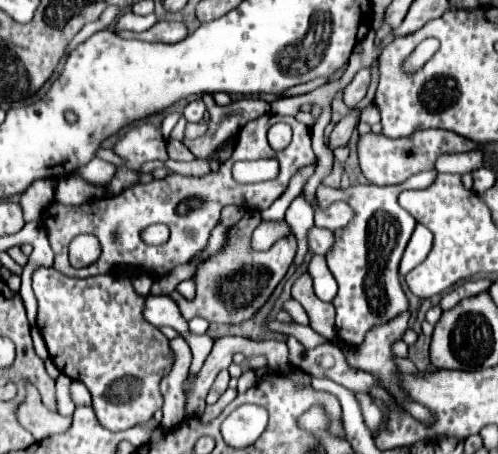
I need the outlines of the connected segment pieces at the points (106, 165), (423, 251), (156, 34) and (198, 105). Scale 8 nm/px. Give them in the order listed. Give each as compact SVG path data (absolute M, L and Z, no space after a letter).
M94 158L94 160L90 160L86 166L82 166L76 174L78 174L82 180L86 180L88 184L106 186L106 184L112 180L114 172L116 172L116 166L114 166L114 164Z
M418 224L410 242L408 242L408 246L406 246L406 252L402 256L400 274L406 276L412 268L416 268L428 256L430 248L432 248L432 232L426 226Z
M158 22L154 24L150 30L146 32L128 32L128 30L122 30L122 32L116 32L124 38L138 38L138 40L144 40L144 42L180 42L182 38L186 38L186 26L180 24L180 22Z
M194 100L186 106L186 120L188 122L200 122L204 118L204 112L206 112L206 106L202 100Z

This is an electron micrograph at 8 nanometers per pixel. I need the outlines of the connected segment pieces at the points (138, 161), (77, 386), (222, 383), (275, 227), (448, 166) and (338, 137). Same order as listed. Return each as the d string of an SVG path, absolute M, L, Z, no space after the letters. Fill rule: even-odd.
M146 120L124 132L112 150L126 162L126 168L134 172L142 172L142 166L150 160L168 160L166 141L162 132Z
M74 380L70 386L70 392L72 392L72 400L76 406L88 406L90 404L90 392L82 382Z
M222 370L222 372L216 376L216 380L214 380L214 384L212 384L212 388L210 388L208 396L206 396L206 404L214 404L214 402L226 392L226 388L228 388L228 380L230 380L228 370Z
M260 222L260 226L252 232L250 246L256 252L268 250L278 238L288 236L288 232L290 232L290 228L286 222Z
M464 152L464 154L444 154L436 162L438 172L452 172L452 174L466 174L474 172L482 166L482 152Z
M352 108L352 110L334 126L334 130L332 130L332 134L330 134L330 150L334 150L336 146L346 144L346 142L350 140L354 128L358 126L360 112L362 112L360 108Z

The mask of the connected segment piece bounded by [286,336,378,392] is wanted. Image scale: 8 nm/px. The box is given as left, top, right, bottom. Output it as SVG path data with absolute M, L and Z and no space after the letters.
M288 336L286 344L290 350L290 362L310 376L330 378L336 384L356 392L368 392L370 386L378 386L372 374L348 366L342 348L334 342L306 350L294 336Z

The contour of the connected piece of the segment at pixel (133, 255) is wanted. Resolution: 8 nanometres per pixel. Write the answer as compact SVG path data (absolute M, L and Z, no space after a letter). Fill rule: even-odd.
M264 114L258 120L250 120L242 128L242 134L238 132L234 152L230 160L220 164L218 172L210 172L202 178L198 176L182 176L182 174L168 174L164 180L152 180L150 184L134 184L126 188L122 194L112 198L100 198L82 206L62 206L54 202L42 216L48 240L54 248L54 266L66 274L66 276L98 276L108 274L114 266L132 266L146 270L148 276L160 278L172 272L180 264L188 264L200 250L206 248L212 228L220 222L220 212L224 206L238 206L238 208L268 208L276 198L284 194L288 188L290 178L306 166L316 164L316 154L310 146L310 130L306 130L304 124L300 124L292 116L278 116L278 114ZM286 122L292 126L292 142L286 150L274 152L268 146L266 132L272 124ZM276 158L280 162L280 174L274 180L268 182L254 182L254 184L240 184L232 178L232 164L238 160L268 160ZM152 224L166 224L170 228L170 240L160 246L146 244L142 240L142 230ZM80 234L92 234L100 240L102 254L96 264L86 268L72 268L68 262L68 244L80 236Z

